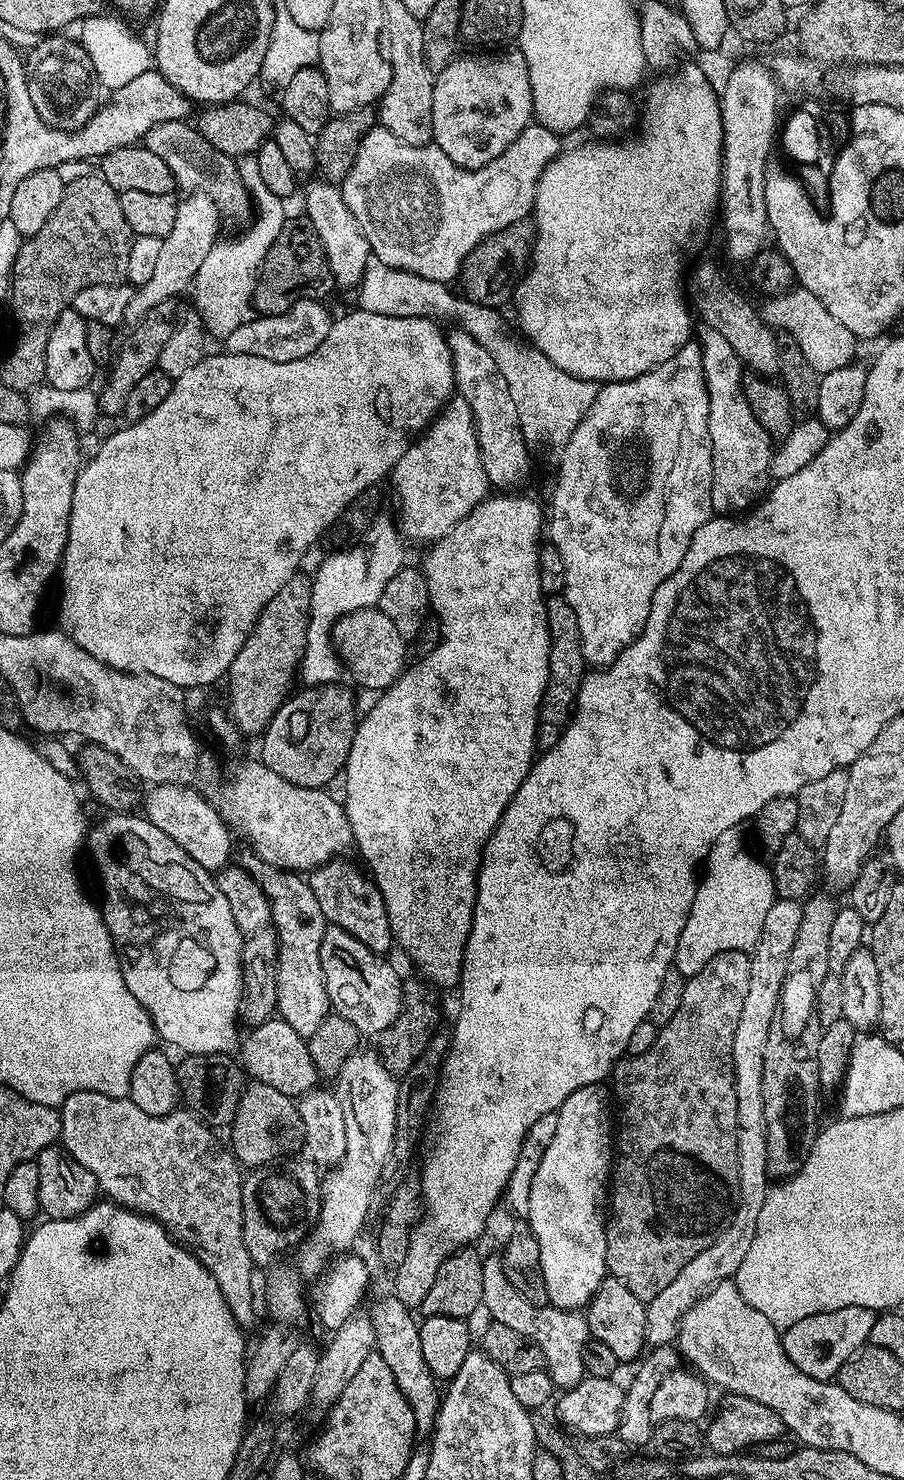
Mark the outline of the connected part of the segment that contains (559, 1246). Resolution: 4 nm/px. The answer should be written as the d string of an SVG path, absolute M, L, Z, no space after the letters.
M603 1083L582 1086L582 1090L574 1090L574 1094L570 1094L570 1098L566 1098L566 1100L562 1102L560 1111L556 1113L556 1117L558 1118L558 1130L554 1130L554 1138L551 1140L550 1146L546 1146L546 1154L542 1154L542 1162L538 1162L538 1174L534 1174L534 1183L530 1186L530 1210L526 1217L526 1224L534 1234L534 1238L538 1238L542 1274L546 1278L548 1304L554 1308L583 1309L598 1290L600 1283L608 1276L604 1226L606 1223L606 1197L610 1192L610 1173L614 1167L614 1124L613 1121L612 1124L608 1121L608 1112L610 1116L610 1092Z

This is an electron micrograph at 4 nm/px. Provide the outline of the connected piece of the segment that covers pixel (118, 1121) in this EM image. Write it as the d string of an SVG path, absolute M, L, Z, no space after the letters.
M72 1090L65 1095L63 1104L59 1105L60 1113L60 1138L59 1143L63 1148L71 1154L78 1162L82 1162L82 1166L86 1166L86 1170L90 1170L90 1174L94 1174L99 1191L104 1192L109 1201L115 1202L123 1207L131 1208L133 1212L138 1212L142 1216L150 1216L158 1223L163 1224L164 1228L172 1236L177 1244L183 1244L189 1252L193 1252L198 1258L198 1262L202 1262L202 1266L206 1266L206 1270L210 1270L210 1274L214 1274L214 1282L218 1282L218 1290L222 1290L222 1294L226 1297L226 1306L230 1306L230 1314L234 1314L234 1318L240 1323L240 1327L248 1330L256 1320L256 1292L252 1289L252 1271L254 1265L250 1258L250 1250L246 1250L246 1242L242 1238L242 1168L235 1156L227 1147L224 1148L216 1141L217 1133L213 1131L204 1121L199 1120L197 1116L193 1116L187 1110L177 1110L171 1112L168 1116L151 1116L145 1114L143 1110L138 1110L138 1106L134 1106L134 1102L127 1098L121 1098L116 1094L98 1094L95 1090Z

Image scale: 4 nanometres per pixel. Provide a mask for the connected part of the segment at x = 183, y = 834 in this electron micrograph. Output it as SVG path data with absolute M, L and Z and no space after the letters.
M154 784L147 789L142 800L142 812L151 824L158 826L162 834L170 834L174 842L198 866L208 872L219 873L220 869L229 867L232 856L233 833L228 823L220 817L220 809L215 803L203 800L194 789L178 784Z

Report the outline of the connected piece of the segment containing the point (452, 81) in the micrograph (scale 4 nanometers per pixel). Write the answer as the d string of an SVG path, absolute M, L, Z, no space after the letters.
M484 50L480 56L457 55L434 76L434 120L432 138L459 168L481 168L498 158L522 134L527 124L533 123L532 91L526 58L519 50Z

